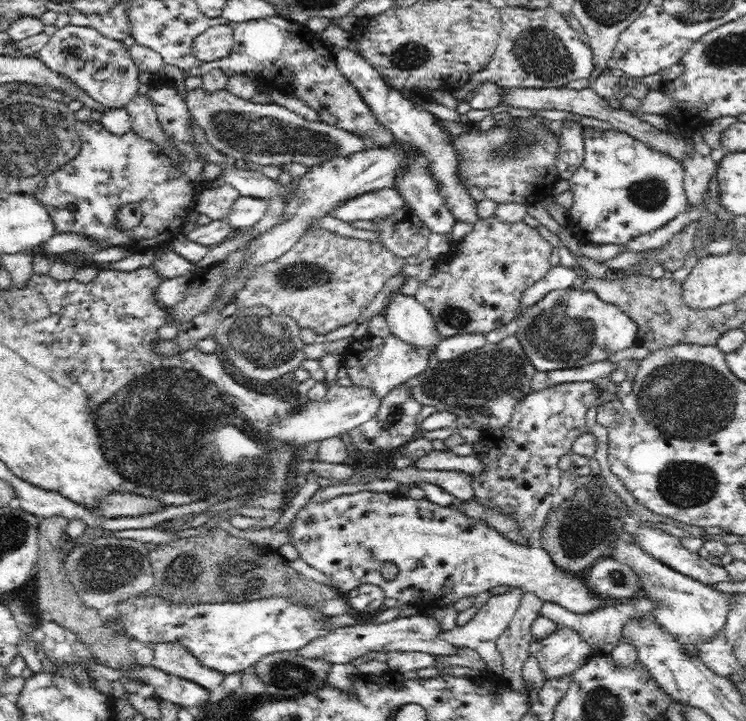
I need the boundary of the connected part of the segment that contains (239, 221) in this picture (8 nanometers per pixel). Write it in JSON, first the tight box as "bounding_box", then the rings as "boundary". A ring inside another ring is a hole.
{"bounding_box":[227,195,268,230],"boundary":[[[240,195],[230,207],[227,221],[234,229],[247,230],[262,220],[268,207],[267,199]]]}

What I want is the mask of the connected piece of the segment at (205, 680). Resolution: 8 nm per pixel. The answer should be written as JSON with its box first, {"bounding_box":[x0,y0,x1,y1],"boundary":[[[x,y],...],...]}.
{"bounding_box":[149,640,224,692],"boundary":[[[178,640],[151,643],[149,646],[154,650],[151,662],[153,666],[164,672],[196,681],[208,689],[208,692],[214,690],[224,678],[224,674],[221,672],[202,666],[188,647],[182,645]]]}

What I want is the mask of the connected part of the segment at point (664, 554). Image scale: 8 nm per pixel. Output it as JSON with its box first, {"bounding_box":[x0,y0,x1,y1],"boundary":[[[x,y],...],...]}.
{"bounding_box":[631,522,730,585],"boundary":[[[642,522],[641,526],[631,530],[634,530],[634,537],[644,552],[650,553],[683,575],[699,580],[705,585],[730,581],[730,575],[724,565],[711,564],[699,553],[688,550],[681,543],[680,537],[652,528],[648,522]]]}

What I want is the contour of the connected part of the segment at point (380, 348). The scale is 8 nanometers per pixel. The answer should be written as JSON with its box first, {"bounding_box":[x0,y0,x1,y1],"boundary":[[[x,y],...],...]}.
{"bounding_box":[341,330,433,398],"boundary":[[[362,330],[356,335],[350,346],[343,351],[341,365],[346,369],[348,378],[354,386],[371,390],[378,398],[390,394],[390,390],[404,384],[406,381],[419,376],[428,369],[433,350],[416,348],[390,334],[386,338],[373,336]]]}

